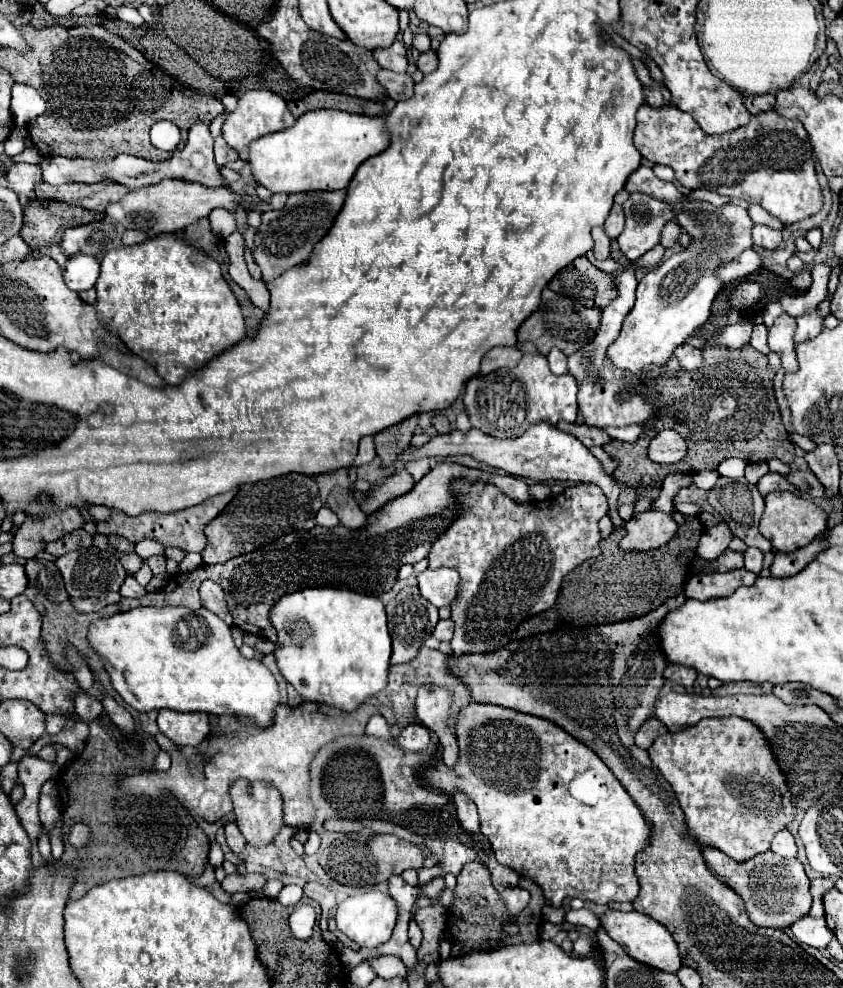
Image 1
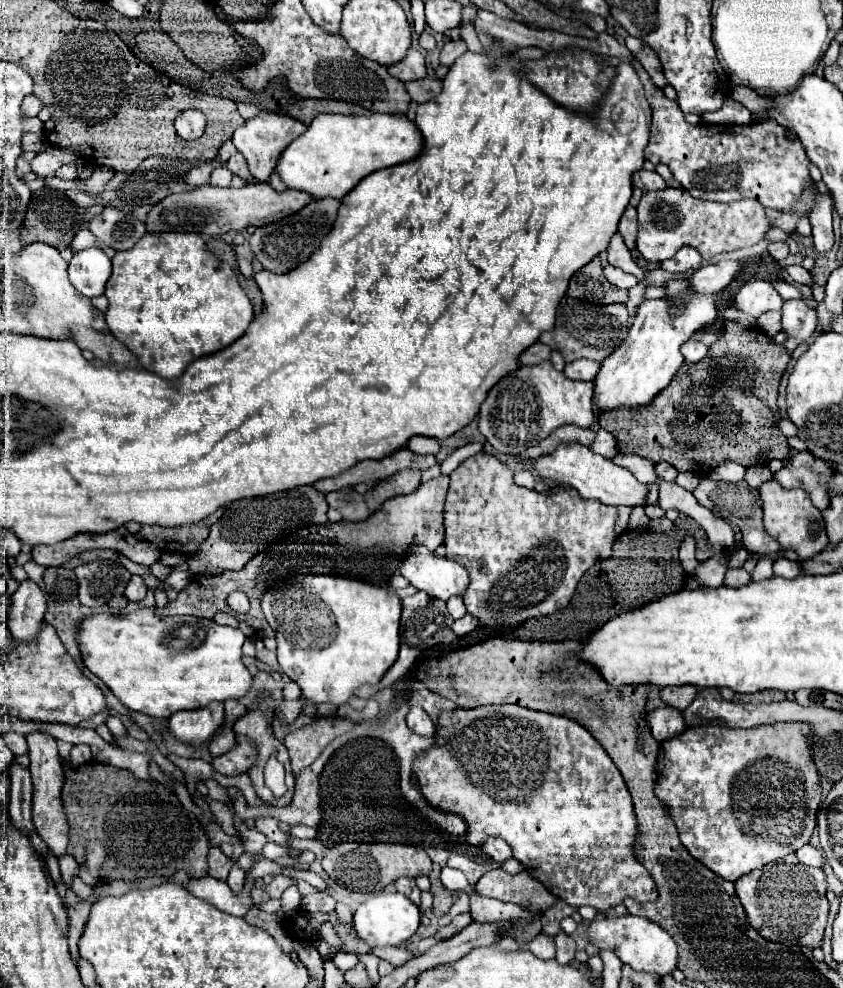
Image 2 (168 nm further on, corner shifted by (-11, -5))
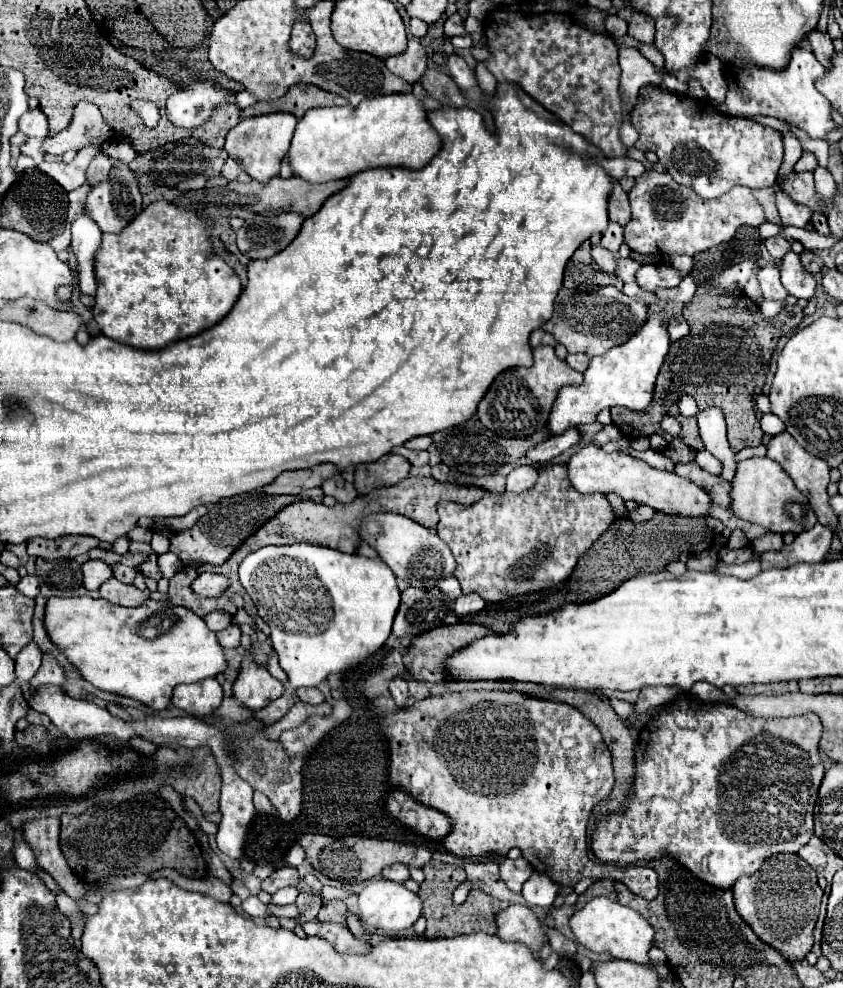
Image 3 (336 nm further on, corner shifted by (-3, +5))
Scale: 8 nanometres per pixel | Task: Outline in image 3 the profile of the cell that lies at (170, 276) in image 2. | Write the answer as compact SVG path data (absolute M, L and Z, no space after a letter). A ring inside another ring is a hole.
M156 200L120 234L102 234L102 244L94 258L98 292L92 306L94 320L102 334L134 348L160 350L174 340L194 336L220 322L238 300L242 286L236 272L212 250L212 226L212 220L196 216L168 200Z

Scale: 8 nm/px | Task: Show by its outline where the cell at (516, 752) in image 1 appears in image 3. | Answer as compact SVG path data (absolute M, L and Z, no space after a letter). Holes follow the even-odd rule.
M460 690L460 692L444 692L440 696L430 696L414 706L408 706L404 710L396 710L394 714L386 718L376 718L378 726L384 730L388 738L388 748L390 748L390 784L402 788L408 792L414 800L418 800L424 806L430 806L442 814L446 814L452 822L452 830L446 838L442 838L442 846L446 852L452 852L460 858L474 858L474 856L486 856L486 854L500 854L506 856L510 848L520 848L522 856L532 864L532 868L540 874L550 876L556 884L564 886L564 882L578 882L580 878L610 878L610 880L620 880L626 884L630 892L636 896L642 896L644 900L654 900L658 894L658 876L652 868L642 868L642 866L610 866L610 864L598 864L590 862L586 854L586 822L592 812L592 806L596 806L600 800L612 792L614 786L614 774L612 774L612 760L610 760L610 750L602 740L600 730L574 706L570 704L560 704L552 700L542 700L542 698L532 698L532 696L522 696L520 692L498 692L498 690ZM470 790L498 790L494 794L482 794L482 792L470 792Z

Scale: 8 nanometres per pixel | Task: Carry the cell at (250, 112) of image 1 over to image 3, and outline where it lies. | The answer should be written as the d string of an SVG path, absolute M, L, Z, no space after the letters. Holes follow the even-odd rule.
M276 112L276 114L266 114L266 116L258 116L258 118L246 118L240 120L236 124L236 128L232 128L226 136L226 144L224 150L228 152L228 156L232 160L236 160L242 170L258 182L268 182L270 178L278 176L280 172L280 162L286 156L288 148L290 148L290 140L296 128L296 116L292 114L284 114L284 112Z

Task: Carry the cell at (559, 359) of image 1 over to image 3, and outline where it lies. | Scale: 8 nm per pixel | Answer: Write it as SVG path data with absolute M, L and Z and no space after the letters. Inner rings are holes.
M568 354L566 362L568 362L574 370L578 370L578 372L586 372L588 362L590 362L590 356L586 356L586 354Z

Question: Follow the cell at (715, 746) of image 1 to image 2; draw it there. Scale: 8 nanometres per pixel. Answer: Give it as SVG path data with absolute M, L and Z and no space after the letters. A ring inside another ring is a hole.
M702 724L660 744L656 796L670 808L686 850L718 876L734 882L742 874L762 868L808 844L820 806L820 780L808 748L806 724L772 724L756 728L728 728Z

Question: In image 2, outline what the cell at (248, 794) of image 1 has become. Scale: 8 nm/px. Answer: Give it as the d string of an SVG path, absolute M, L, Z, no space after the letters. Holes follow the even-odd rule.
M266 700L266 702L262 702L262 704L254 704L254 706L248 710L246 716L242 716L240 720L236 720L236 724L234 724L234 734L236 734L238 738L250 740L250 742L256 746L256 762L254 762L252 768L248 768L248 776L250 776L254 788L256 788L256 794L258 794L266 804L284 808L284 806L288 806L288 804L292 802L292 796L294 796L294 774L292 774L292 770L290 770L288 748L284 746L284 742L280 742L280 740L274 736L274 732L272 732L272 728L270 728L270 722L268 722L270 716L272 716L272 702L270 702L270 700ZM272 756L274 756L280 764L284 764L284 768L286 768L286 794L284 794L282 798L278 798L278 800L272 796L272 792L270 792L270 790L264 786L264 782L262 782L262 770L264 770L268 758L272 758Z

